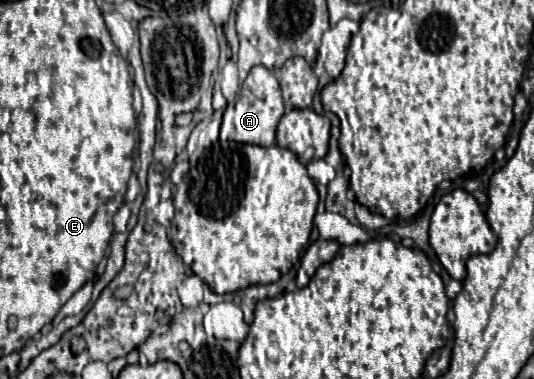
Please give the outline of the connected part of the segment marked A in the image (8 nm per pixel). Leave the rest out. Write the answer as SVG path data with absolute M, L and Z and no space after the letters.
M262 65L252 67L248 73L238 97L227 106L222 117L220 126L219 140L234 141L237 143L246 143L262 145L262 147L272 147L276 143L276 125L280 117L284 114L284 103L278 79L270 69L264 69Z

